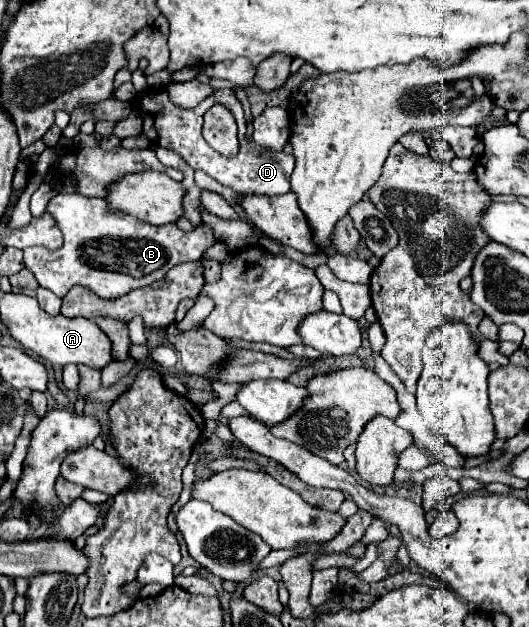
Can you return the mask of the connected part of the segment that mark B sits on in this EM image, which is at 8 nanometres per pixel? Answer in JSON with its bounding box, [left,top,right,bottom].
[25,192,221,298]

